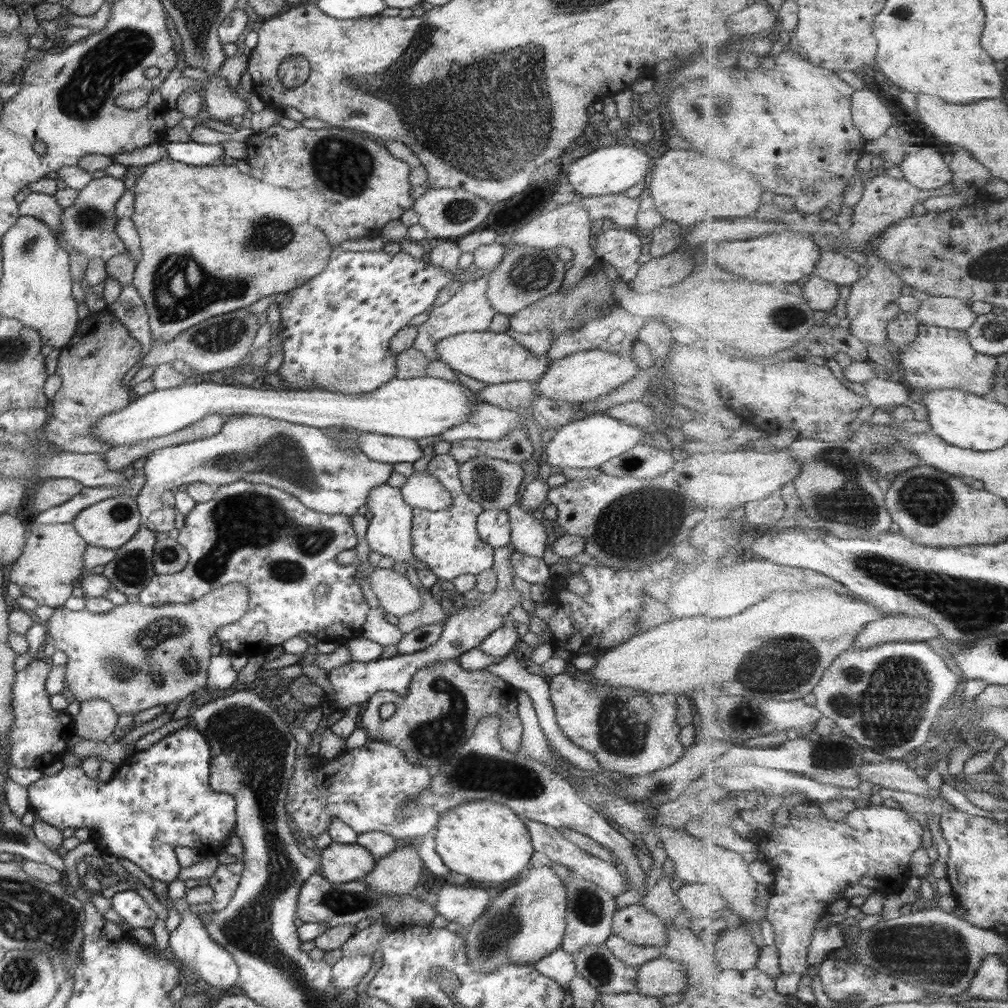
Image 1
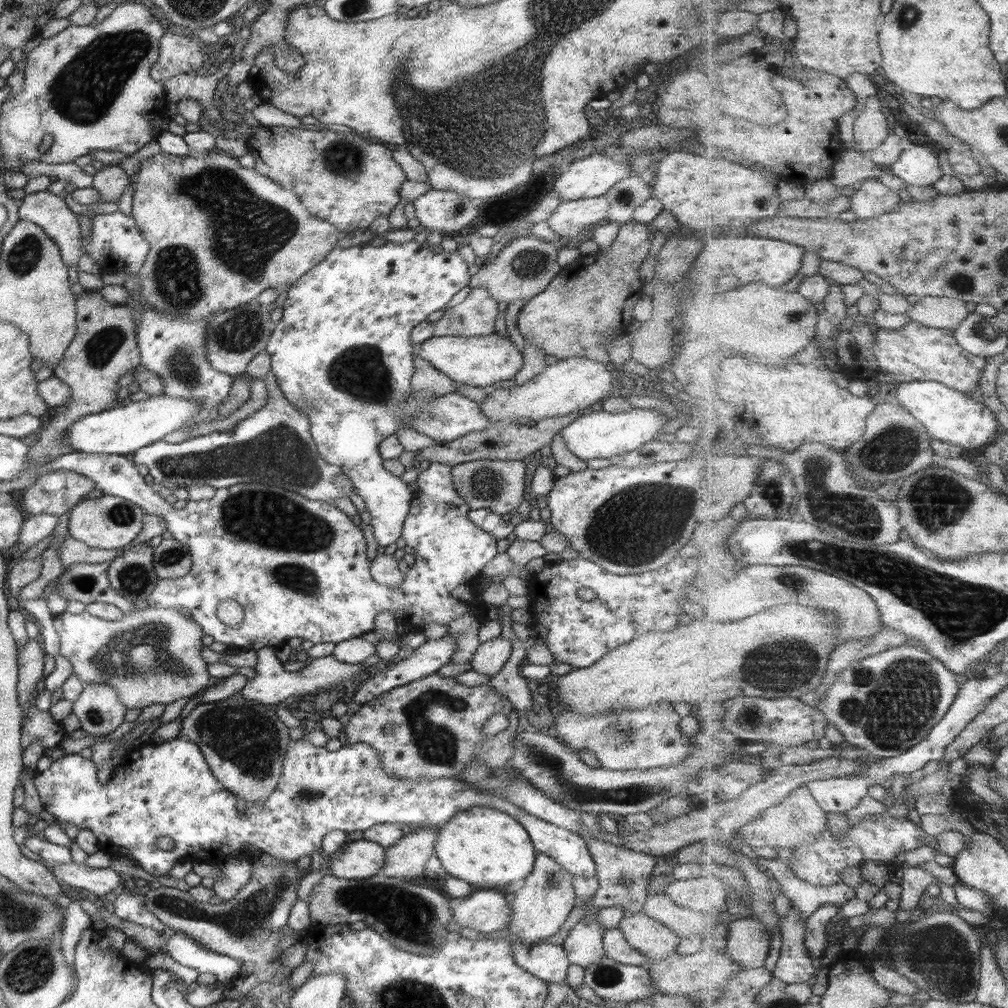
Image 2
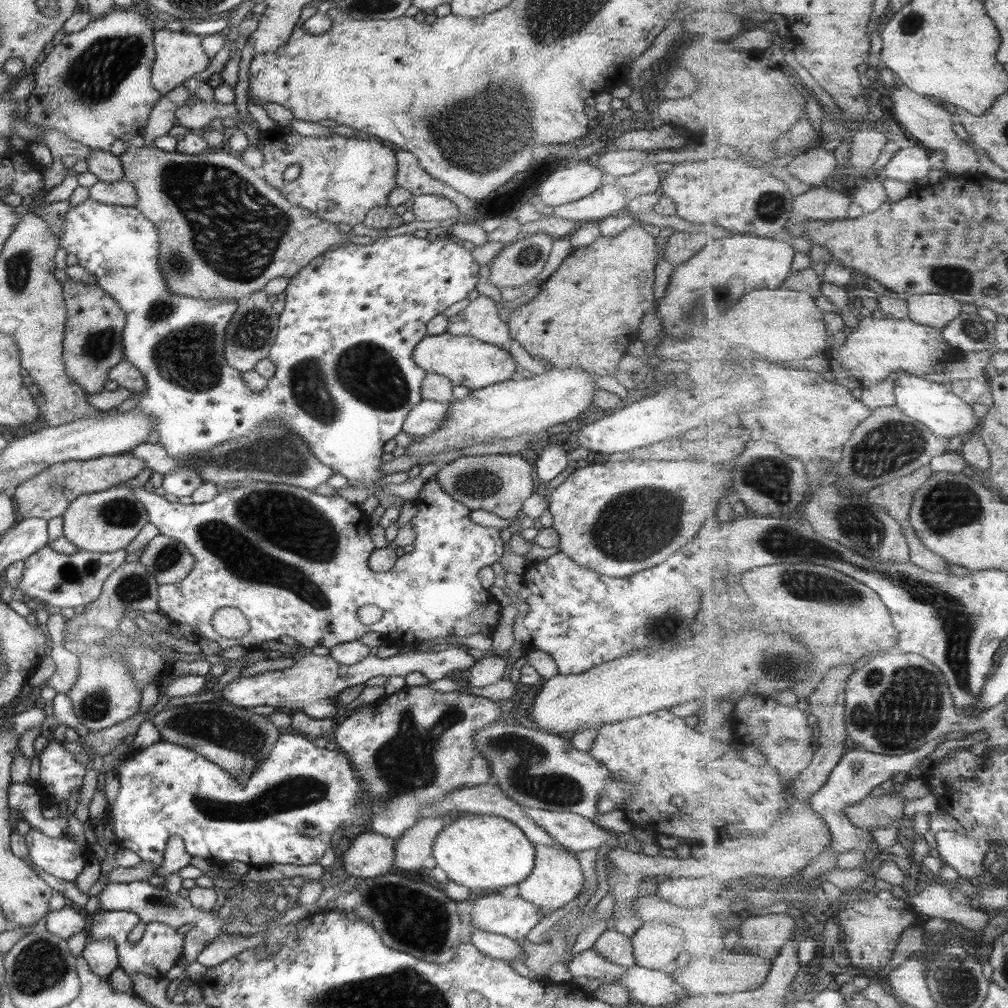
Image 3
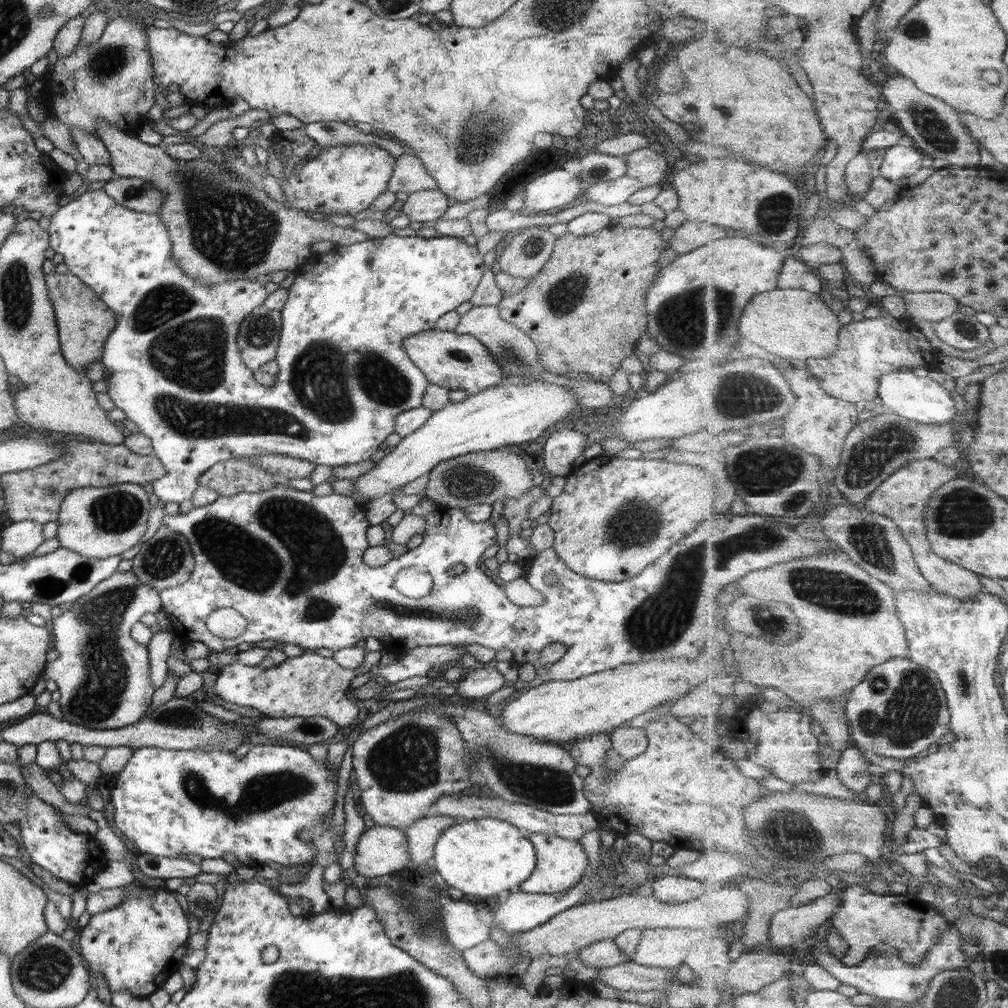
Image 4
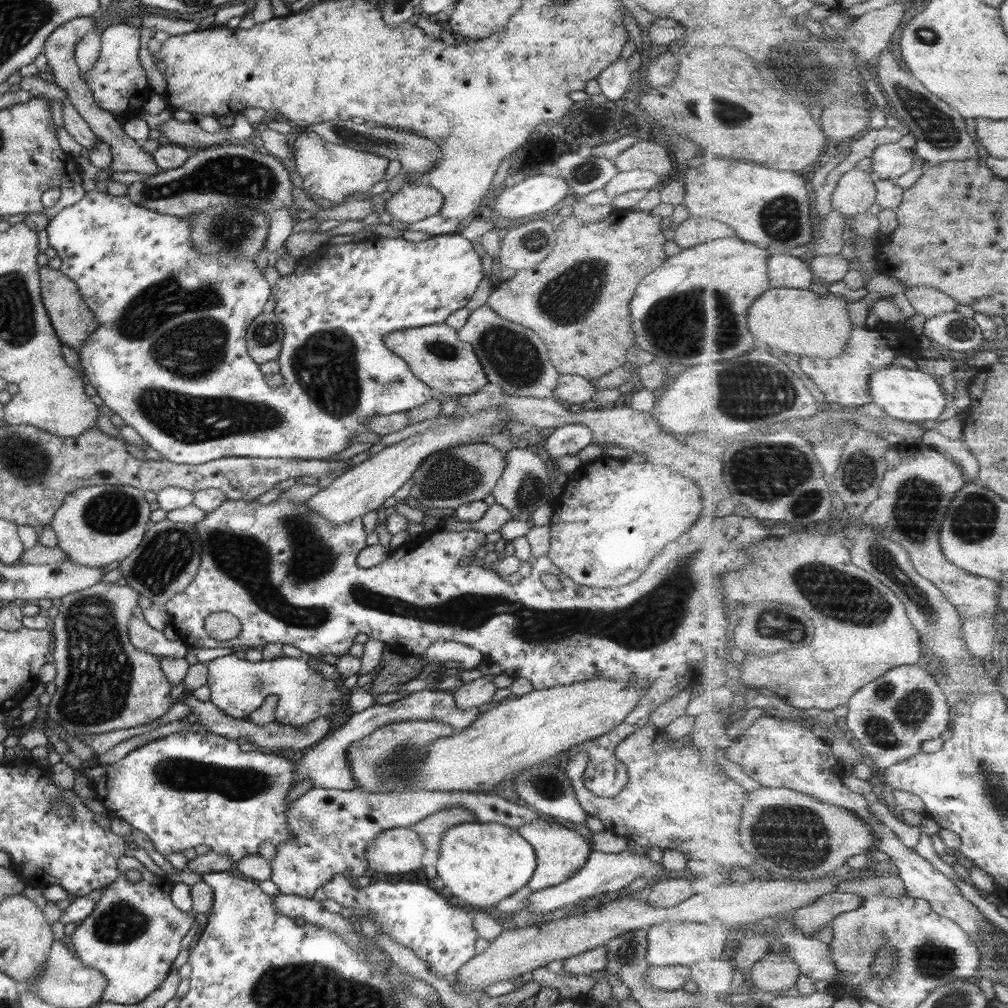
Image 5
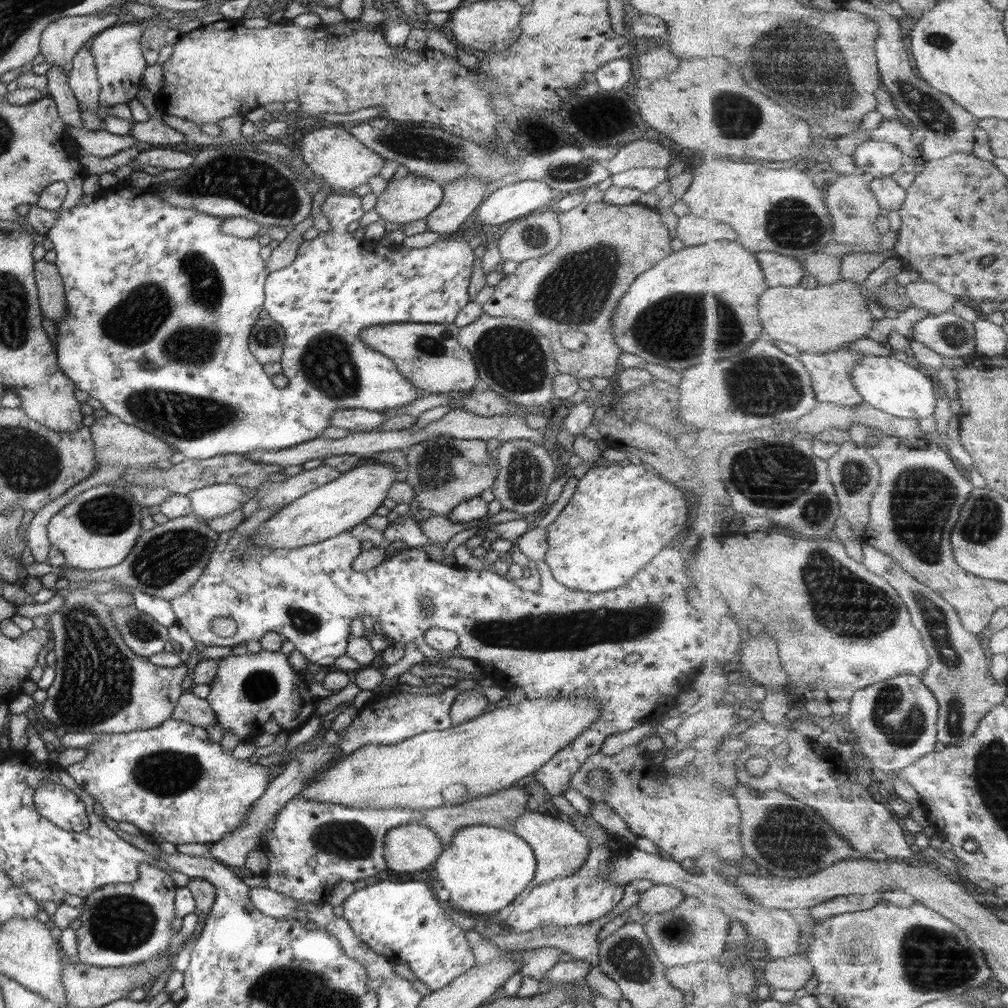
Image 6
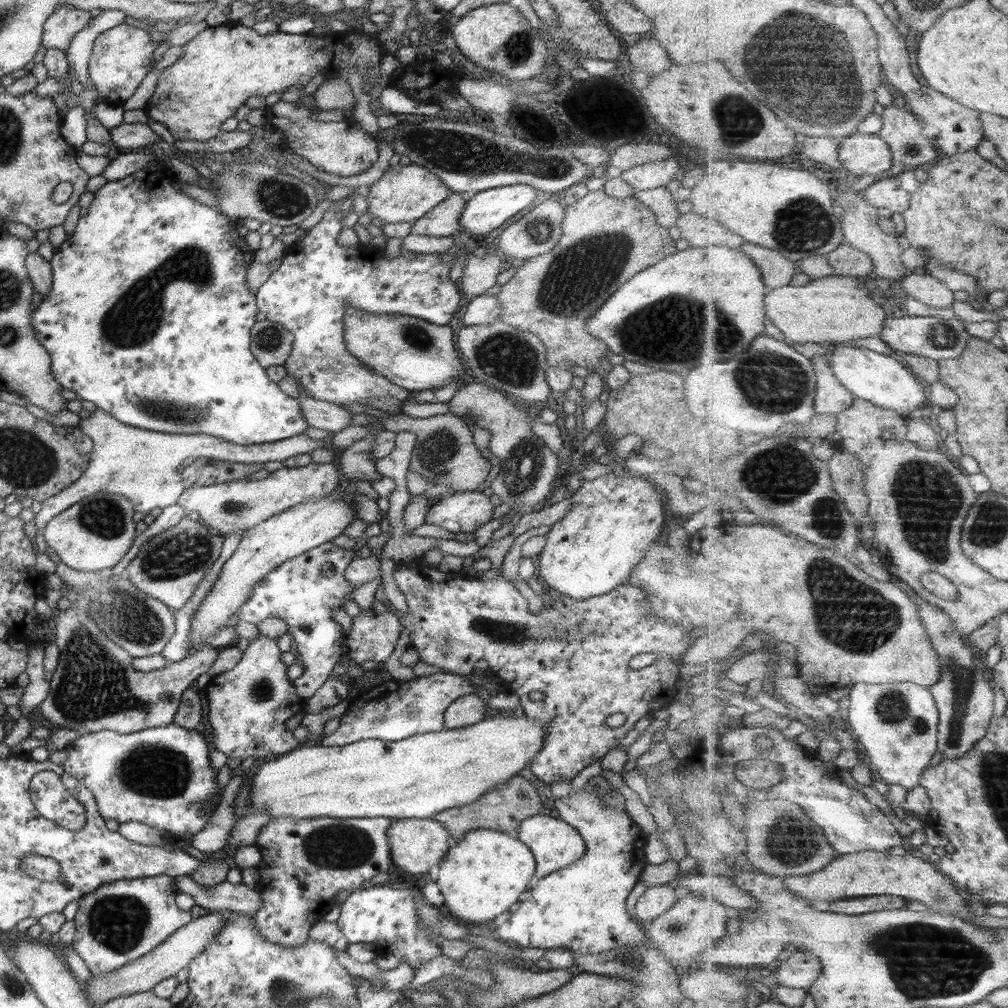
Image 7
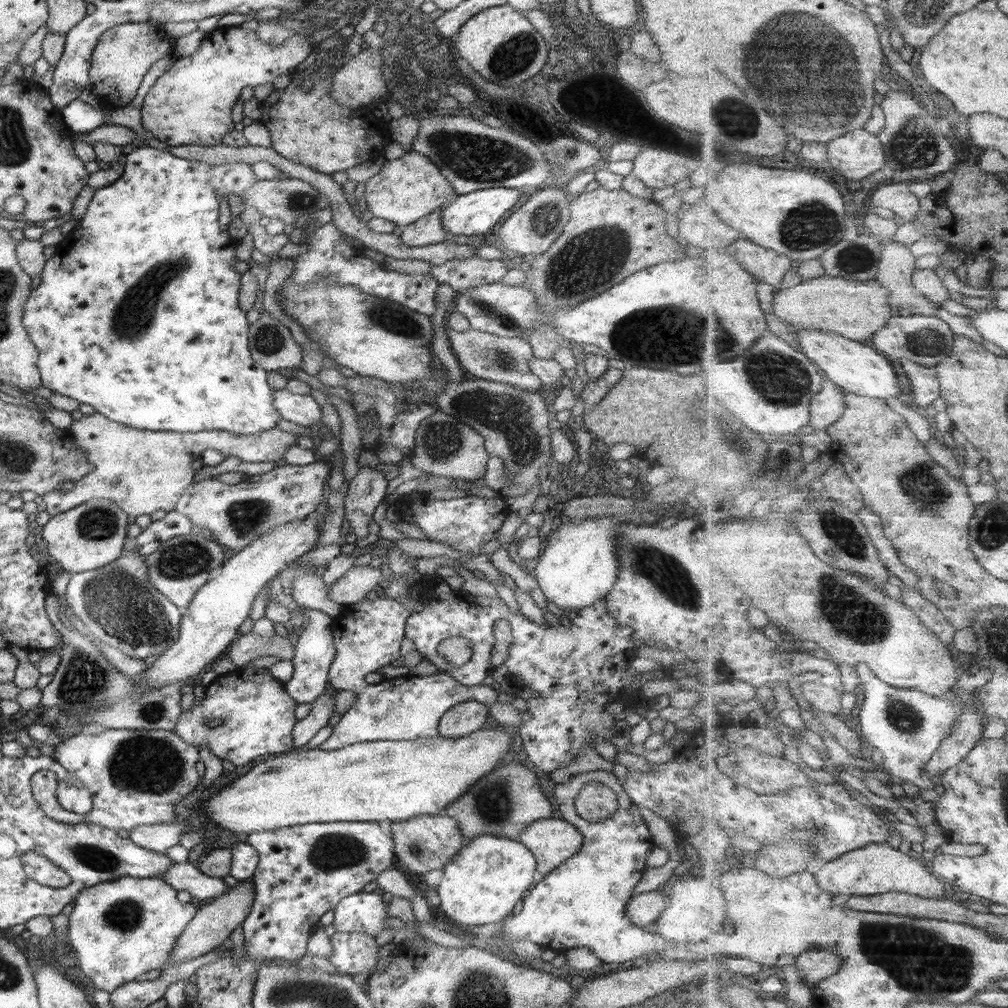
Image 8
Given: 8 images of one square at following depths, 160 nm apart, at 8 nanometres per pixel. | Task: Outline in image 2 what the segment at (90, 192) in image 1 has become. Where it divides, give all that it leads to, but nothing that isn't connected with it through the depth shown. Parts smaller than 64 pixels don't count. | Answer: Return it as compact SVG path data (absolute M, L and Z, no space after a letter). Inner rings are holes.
M117 163L106 164L93 174L91 188L99 194L99 203L117 203L129 182L127 173Z

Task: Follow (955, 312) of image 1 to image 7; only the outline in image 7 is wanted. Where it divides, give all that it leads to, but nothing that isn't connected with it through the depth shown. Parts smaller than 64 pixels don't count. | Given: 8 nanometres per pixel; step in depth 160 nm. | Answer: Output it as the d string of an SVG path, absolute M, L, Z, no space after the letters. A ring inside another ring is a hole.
M910 273L903 280L902 292L919 302L935 308L952 308L955 298L953 291L929 274Z

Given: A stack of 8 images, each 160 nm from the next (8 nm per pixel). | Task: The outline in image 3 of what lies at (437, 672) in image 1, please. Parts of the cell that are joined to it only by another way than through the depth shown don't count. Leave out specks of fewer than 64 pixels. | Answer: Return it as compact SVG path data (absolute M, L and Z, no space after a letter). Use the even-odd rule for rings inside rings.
M405 686L395 694L385 694L371 704L357 707L352 715L340 721L334 727L331 740L357 770L360 786L368 796L384 804L371 818L370 830L397 840L403 831L416 824L417 817L424 813L430 802L460 786L471 788L485 784L490 770L486 759L474 749L472 736L477 729L503 720L499 718L502 714L496 702L481 696L467 695L458 690L443 693L427 689L427 686Z

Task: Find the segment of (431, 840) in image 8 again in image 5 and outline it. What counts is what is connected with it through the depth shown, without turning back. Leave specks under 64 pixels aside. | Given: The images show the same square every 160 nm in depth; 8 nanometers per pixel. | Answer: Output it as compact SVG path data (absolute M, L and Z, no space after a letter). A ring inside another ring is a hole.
M391 828L380 832L366 848L371 870L385 874L405 874L417 870L426 851L425 845L411 828Z

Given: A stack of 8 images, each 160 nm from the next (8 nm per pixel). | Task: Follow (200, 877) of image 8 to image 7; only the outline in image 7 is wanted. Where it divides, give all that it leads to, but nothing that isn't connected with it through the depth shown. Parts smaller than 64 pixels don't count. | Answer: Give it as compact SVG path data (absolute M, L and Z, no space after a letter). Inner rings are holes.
M190 875L174 877L178 893L188 894L194 904L210 912L229 911L252 917L260 907L261 897L257 887L247 887L242 882L231 884L226 880L210 887L198 885Z

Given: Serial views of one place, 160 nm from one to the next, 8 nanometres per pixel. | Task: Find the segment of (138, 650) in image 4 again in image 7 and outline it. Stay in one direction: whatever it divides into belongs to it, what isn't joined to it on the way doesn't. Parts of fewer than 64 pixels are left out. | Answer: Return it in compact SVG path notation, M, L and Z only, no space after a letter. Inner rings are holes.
M74 606L60 611L52 630L58 648L58 663L52 671L49 692L38 706L45 720L58 727L77 731L79 735L99 731L113 731L117 734L131 734L145 728L167 726L172 723L180 697L186 689L194 686L199 675L207 673L215 662L218 649L205 645L191 652L183 659L168 664L160 670L141 673L131 666L131 657L113 644L89 619L87 610L78 610Z

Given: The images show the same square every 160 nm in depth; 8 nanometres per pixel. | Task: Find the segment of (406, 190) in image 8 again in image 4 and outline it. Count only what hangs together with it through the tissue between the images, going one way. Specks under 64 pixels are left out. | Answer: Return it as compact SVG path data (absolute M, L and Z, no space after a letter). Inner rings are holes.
M425 190L409 194L400 214L405 214L413 225L436 221L448 207L448 198L438 190Z

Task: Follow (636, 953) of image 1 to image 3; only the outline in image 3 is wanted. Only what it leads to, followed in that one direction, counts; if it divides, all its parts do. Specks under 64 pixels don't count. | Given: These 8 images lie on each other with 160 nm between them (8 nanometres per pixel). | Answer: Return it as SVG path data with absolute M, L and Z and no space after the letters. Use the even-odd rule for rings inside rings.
M607 928L593 943L592 950L601 958L622 967L634 966L632 944L629 938L619 934L613 928Z

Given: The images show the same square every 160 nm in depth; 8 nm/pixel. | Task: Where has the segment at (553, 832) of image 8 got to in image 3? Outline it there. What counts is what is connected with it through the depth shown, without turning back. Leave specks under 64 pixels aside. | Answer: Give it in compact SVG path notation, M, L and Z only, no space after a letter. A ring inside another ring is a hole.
M532 843L534 848L534 865L531 872L523 882L517 885L518 895L527 902L532 902L542 916L549 915L557 908L561 908L566 902L582 892L583 871L575 854L562 849Z

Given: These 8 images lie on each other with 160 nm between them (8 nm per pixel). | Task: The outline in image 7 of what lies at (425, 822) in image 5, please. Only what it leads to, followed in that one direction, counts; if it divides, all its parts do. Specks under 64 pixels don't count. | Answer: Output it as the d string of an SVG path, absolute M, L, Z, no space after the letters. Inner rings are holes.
M515 774L511 775L503 784L495 785L485 791L469 804L439 812L431 819L445 827L452 842L456 842L461 840L467 831L476 829L490 829L507 835L512 835L511 832L513 832L514 835L522 820L540 813L545 813L545 811L537 791L529 781Z

